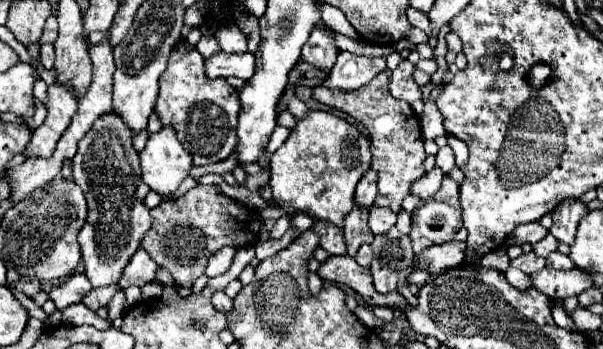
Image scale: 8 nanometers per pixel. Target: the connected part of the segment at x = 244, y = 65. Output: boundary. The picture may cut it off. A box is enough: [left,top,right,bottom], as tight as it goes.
[204,52,254,80]

